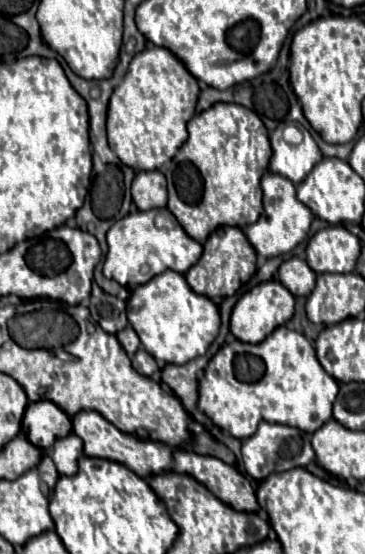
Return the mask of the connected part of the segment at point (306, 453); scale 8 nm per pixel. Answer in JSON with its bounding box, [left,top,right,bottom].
[242,422,314,480]

